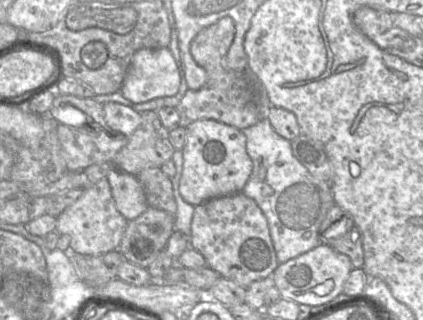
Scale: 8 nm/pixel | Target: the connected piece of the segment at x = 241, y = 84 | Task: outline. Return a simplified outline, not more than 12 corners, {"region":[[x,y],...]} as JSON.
{"region":[[235,24],[200,31],[190,53],[207,74],[176,107],[178,126],[244,130],[262,119],[259,83],[225,63]]}

